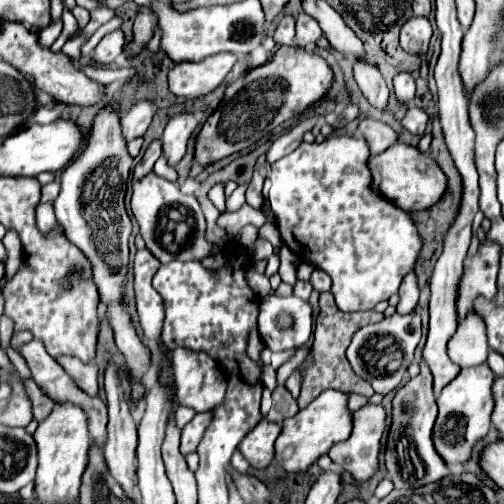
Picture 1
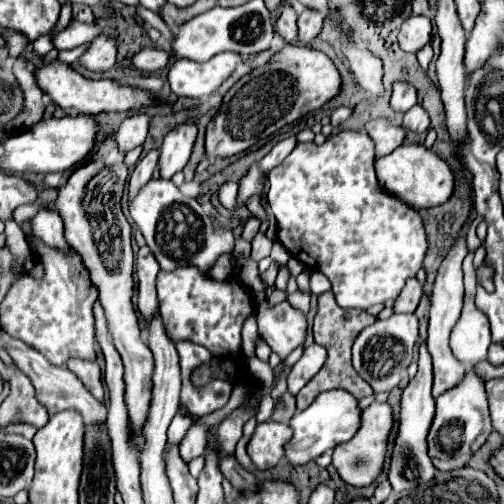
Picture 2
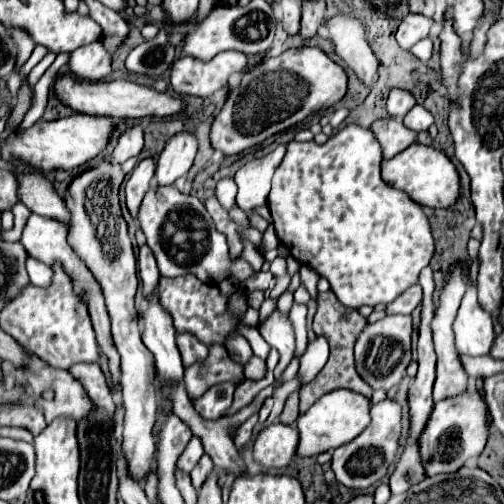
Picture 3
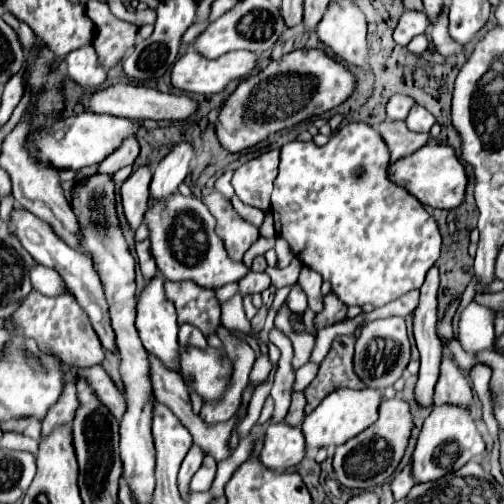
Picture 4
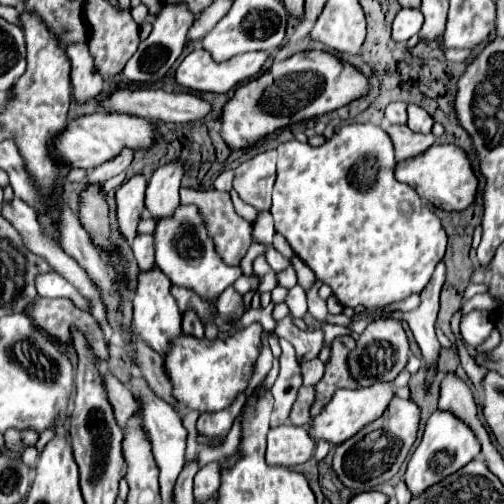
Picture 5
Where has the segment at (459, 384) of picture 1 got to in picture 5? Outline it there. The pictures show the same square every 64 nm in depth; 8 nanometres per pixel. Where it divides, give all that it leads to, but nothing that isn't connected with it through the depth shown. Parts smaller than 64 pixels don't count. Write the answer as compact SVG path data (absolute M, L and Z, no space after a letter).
M436 410L426 422L422 440L408 462L404 480L412 494L422 492L424 488L440 482L444 476L450 476L452 472L466 466L470 460L474 460L478 456L478 452L480 452L480 442L476 438L476 434L470 430L470 426L466 422L462 422L458 416L454 416L452 412Z

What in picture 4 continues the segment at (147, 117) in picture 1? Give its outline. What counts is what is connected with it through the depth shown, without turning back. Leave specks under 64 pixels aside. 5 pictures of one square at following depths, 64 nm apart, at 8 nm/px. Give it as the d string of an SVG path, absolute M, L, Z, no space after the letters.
M130 136L126 138L118 150L114 150L100 166L98 166L98 172L104 172L104 174L114 174L116 170L120 170L122 166L126 164L132 164L136 160L140 152L140 144L138 144L138 138L136 136Z

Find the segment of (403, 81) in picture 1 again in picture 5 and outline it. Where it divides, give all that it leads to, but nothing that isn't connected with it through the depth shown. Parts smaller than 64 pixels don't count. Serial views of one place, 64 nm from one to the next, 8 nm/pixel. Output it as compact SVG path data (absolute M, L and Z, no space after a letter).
M392 102L386 106L388 124L406 124L406 102Z

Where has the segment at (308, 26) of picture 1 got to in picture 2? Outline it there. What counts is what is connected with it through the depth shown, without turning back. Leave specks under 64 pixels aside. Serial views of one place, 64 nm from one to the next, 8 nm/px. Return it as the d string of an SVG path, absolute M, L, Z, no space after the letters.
M302 10L298 16L298 42L310 44L322 30L322 16L312 10Z

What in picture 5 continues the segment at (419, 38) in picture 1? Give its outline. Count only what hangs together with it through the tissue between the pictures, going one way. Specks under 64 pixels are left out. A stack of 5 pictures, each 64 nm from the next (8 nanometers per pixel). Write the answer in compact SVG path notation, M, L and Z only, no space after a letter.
M402 8L392 26L392 40L406 44L414 34L420 32L422 24L424 24L424 16L420 10Z

